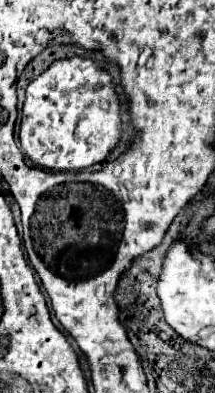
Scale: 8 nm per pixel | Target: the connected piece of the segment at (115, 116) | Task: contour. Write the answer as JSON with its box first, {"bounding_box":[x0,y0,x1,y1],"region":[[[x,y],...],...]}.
{"bounding_box":[20,57,122,171],"region":[[[90,57],[54,61],[26,87],[20,147],[36,165],[50,171],[80,171],[102,163],[122,137],[120,99],[112,77]]]}

